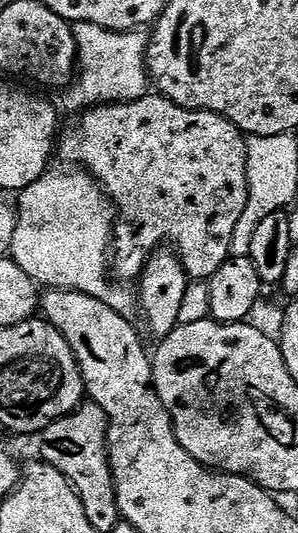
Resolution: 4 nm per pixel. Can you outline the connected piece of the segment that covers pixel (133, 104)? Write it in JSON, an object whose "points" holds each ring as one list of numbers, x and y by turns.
{"points":[[148,94,140,100,128,100,118,104,101,104,84,111,80,116,83,117,67,133,65,133,66,131,62,133,57,152,58,155,60,152,65,159,72,160,75,163,72,165,82,166,90,172,102,184,103,191,111,197,111,202,117,209,117,223,113,233,114,275,123,282,138,281,139,277,143,275,145,262,152,252,167,245,177,253,179,261,185,266,187,275,192,281,210,281,211,276,217,274,217,270,221,270,221,266,231,256,233,234,237,230,237,222,241,222,241,214,245,214,247,205,247,142,244,133,240,132,237,125,229,122,224,116,217,115,216,112,195,112,192,108,182,108,162,94]]}

